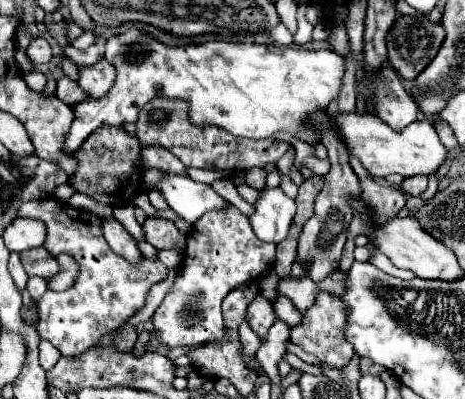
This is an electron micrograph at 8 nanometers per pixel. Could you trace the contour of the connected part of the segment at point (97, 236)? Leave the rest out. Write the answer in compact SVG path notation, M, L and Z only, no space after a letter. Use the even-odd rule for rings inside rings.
M54 198L26 202L20 206L18 214L46 224L44 248L52 256L70 254L78 262L78 278L74 286L64 292L48 290L38 302L38 334L40 338L50 340L62 356L82 356L82 352L98 346L104 336L116 332L144 306L150 286L166 278L168 268L161 261L144 258L140 264L128 264L122 256L112 252L102 234L102 226L72 218L68 206Z

